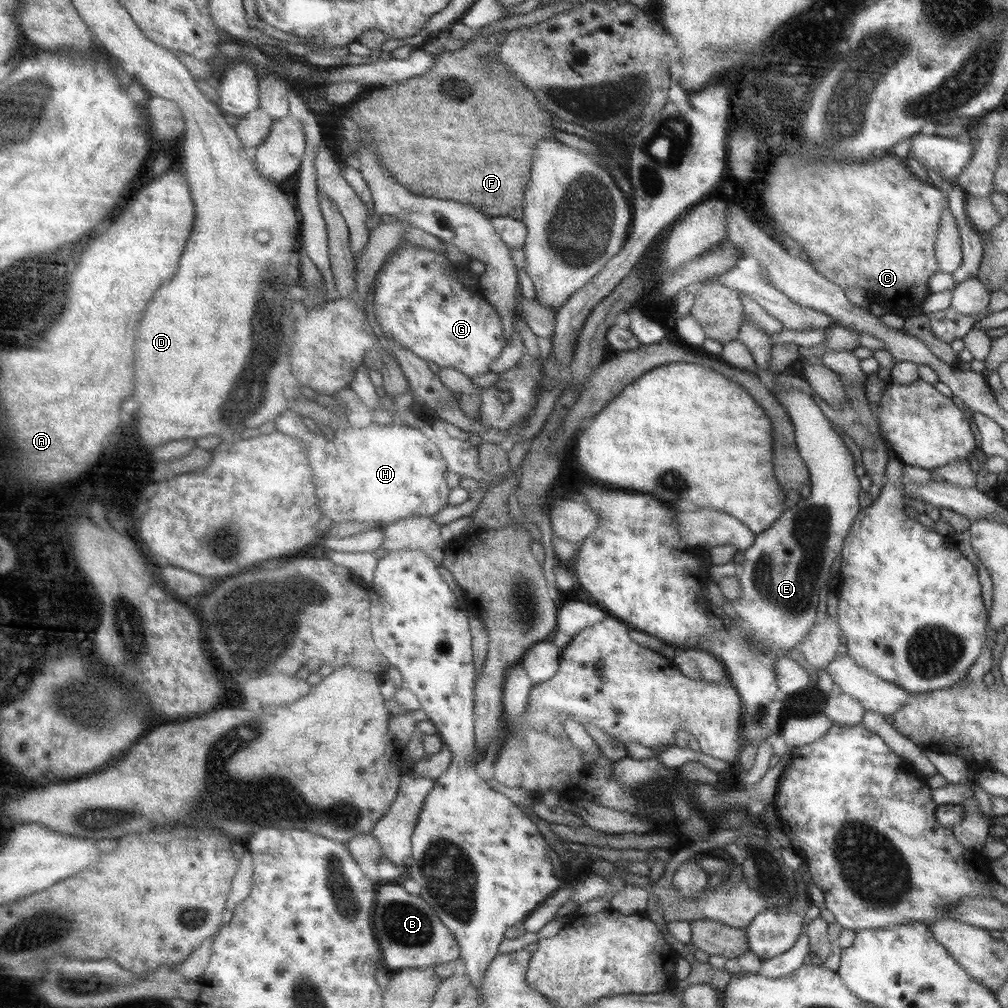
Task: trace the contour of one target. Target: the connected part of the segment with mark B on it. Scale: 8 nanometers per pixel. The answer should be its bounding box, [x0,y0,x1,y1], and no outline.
[375,881,460,973]

